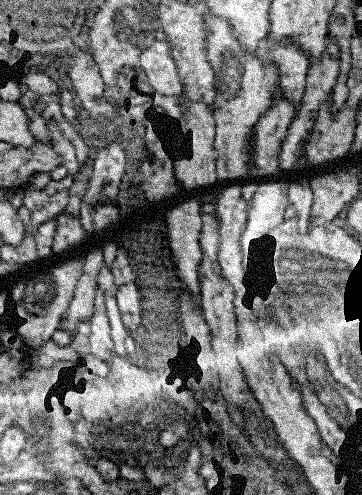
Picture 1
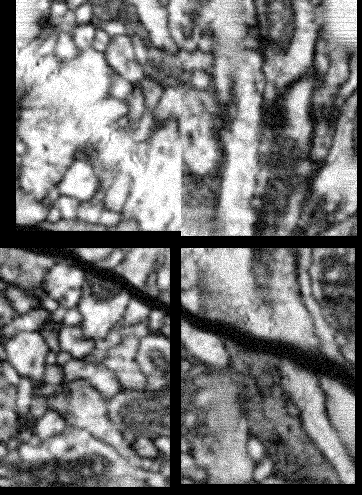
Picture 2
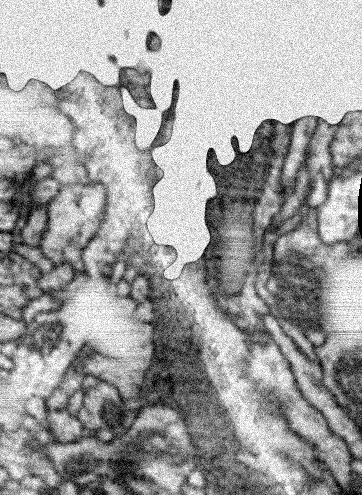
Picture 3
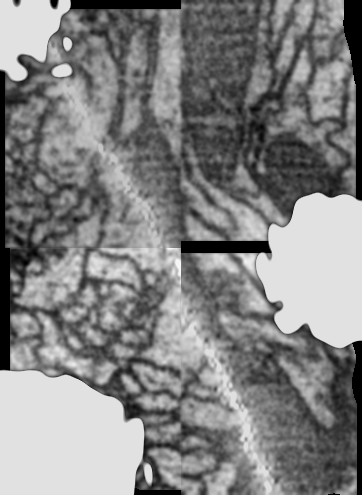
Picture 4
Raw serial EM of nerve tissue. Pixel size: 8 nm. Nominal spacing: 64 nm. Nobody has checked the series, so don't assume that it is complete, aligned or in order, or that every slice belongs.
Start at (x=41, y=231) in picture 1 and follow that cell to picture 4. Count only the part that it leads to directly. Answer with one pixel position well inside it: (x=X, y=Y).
(x=29, y=160)

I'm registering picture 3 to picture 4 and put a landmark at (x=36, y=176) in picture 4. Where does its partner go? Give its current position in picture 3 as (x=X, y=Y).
(x=32, y=256)

